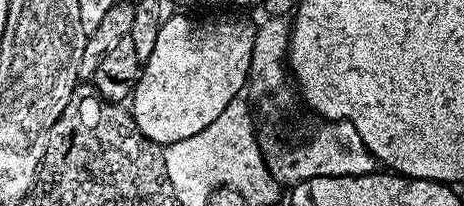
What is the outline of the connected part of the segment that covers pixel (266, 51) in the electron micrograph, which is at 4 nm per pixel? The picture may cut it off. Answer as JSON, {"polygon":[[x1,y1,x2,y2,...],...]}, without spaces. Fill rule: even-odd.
{"polygon":[[268,17,258,25,246,86,247,100,259,118,260,151,270,175,281,186,291,187,319,177,357,177,377,172,376,156,365,147,350,122,321,120,316,123,320,125,308,125,304,130,292,129,291,117,298,97,286,64,289,32,290,25,284,17]]}

